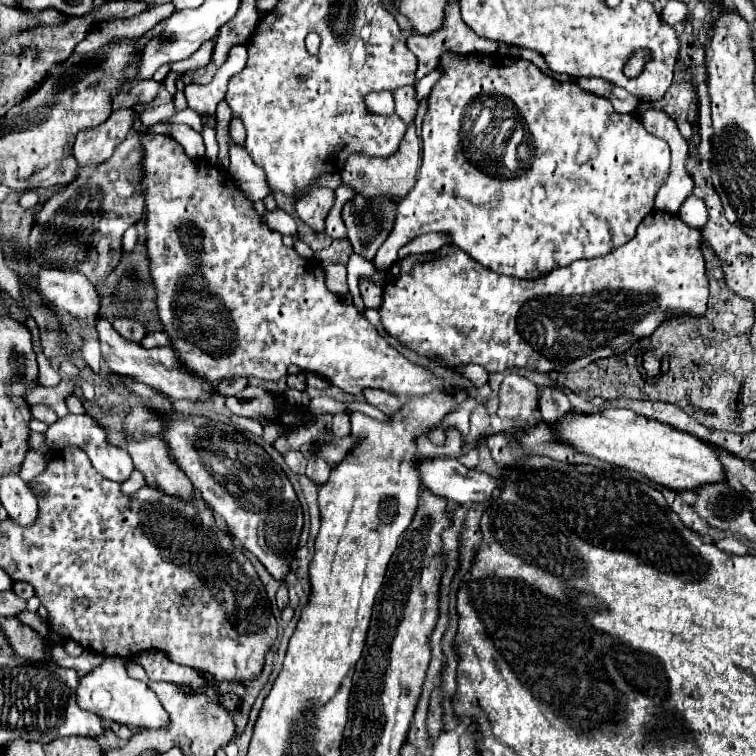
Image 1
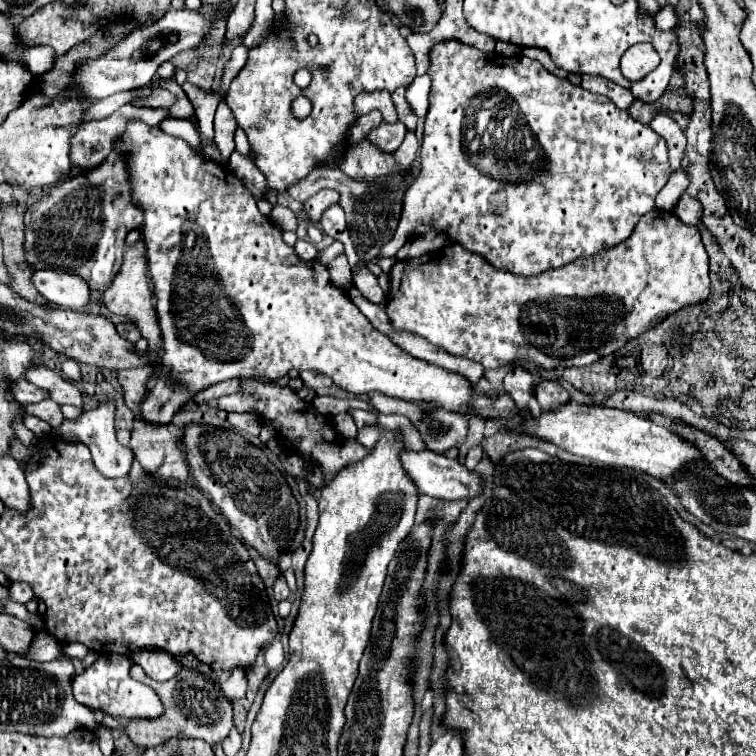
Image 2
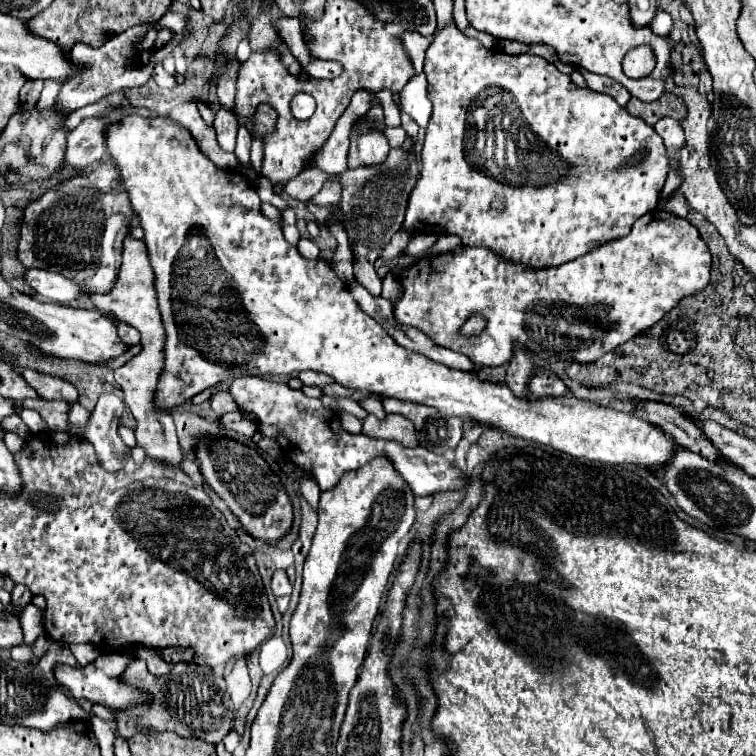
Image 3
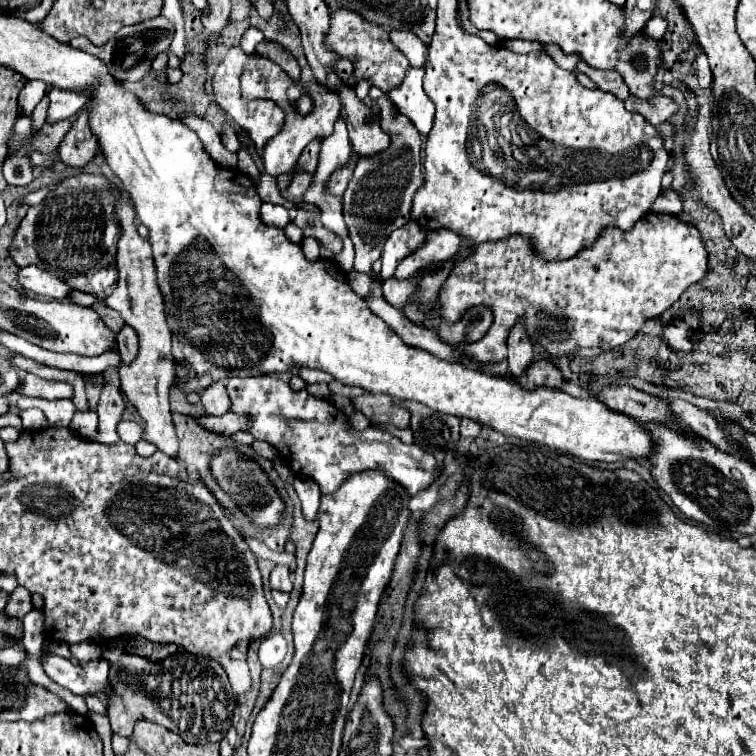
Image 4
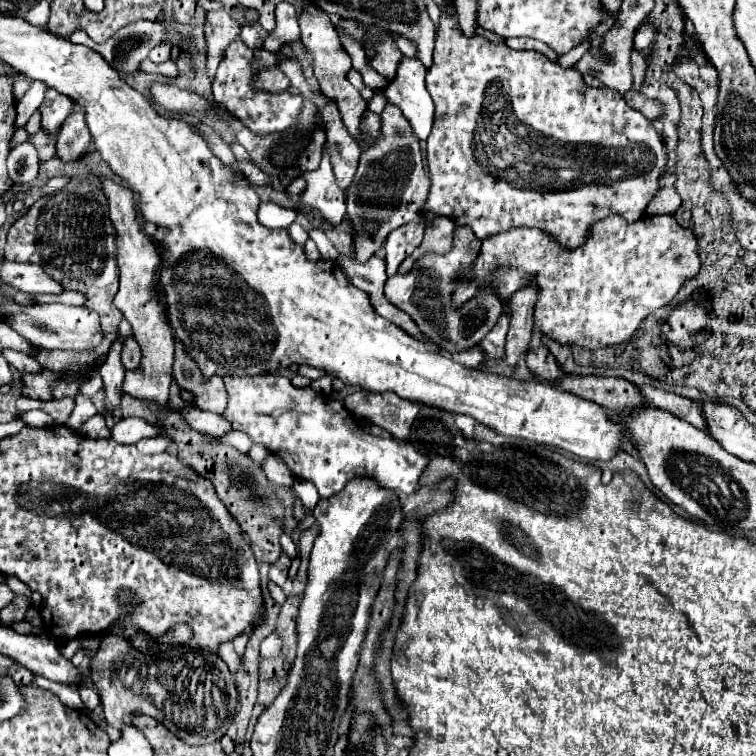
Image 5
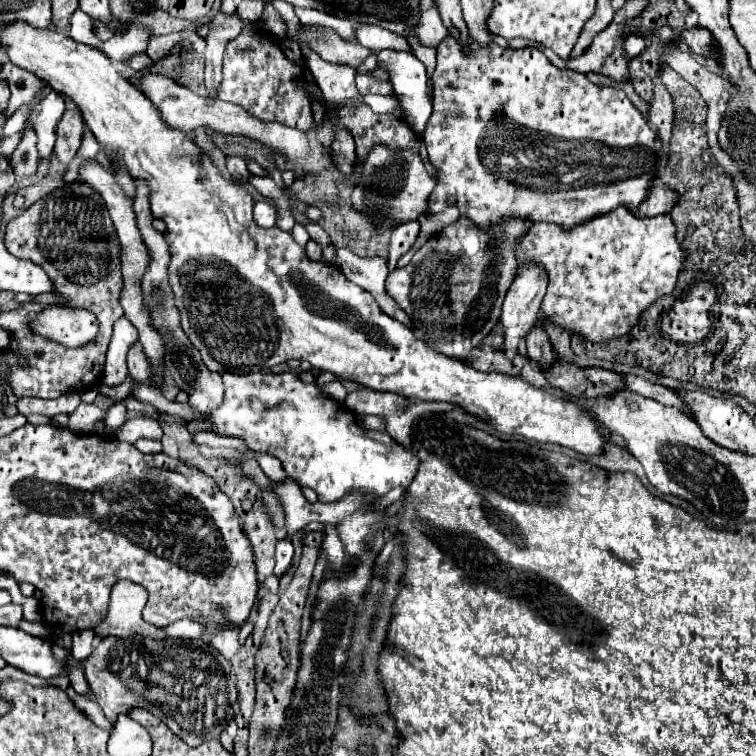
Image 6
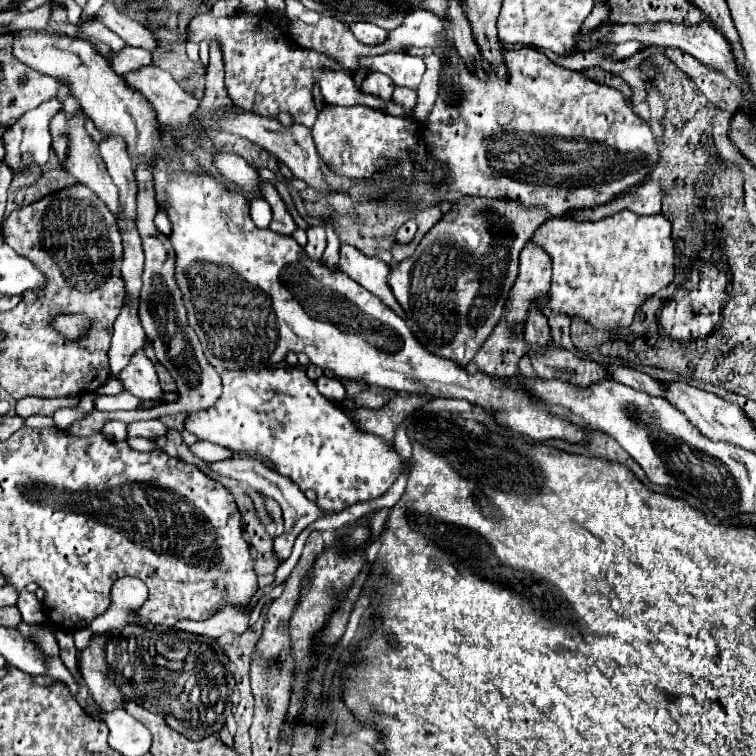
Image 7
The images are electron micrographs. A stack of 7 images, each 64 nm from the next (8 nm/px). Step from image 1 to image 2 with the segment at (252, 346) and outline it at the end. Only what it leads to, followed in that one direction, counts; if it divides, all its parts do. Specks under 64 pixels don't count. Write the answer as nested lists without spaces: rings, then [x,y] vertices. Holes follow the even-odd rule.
[[[138,120],[128,122],[118,146],[128,154],[134,198],[144,212],[142,232],[162,328],[164,366],[168,366],[172,374],[180,374],[180,382],[184,382],[188,390],[192,388],[198,394],[228,378],[278,380],[284,378],[290,368],[296,368],[326,374],[336,386],[352,394],[382,392],[402,400],[430,402],[446,410],[460,410],[460,404],[472,404],[480,414],[488,418],[500,416],[504,420],[518,414],[508,394],[500,394],[498,398],[480,396],[466,378],[412,358],[386,334],[380,334],[364,314],[352,306],[346,292],[330,284],[324,264],[318,260],[304,262],[296,256],[294,248],[284,244],[282,232],[260,214],[252,194],[228,168],[196,154],[184,140],[164,134],[158,126],[148,126]]]

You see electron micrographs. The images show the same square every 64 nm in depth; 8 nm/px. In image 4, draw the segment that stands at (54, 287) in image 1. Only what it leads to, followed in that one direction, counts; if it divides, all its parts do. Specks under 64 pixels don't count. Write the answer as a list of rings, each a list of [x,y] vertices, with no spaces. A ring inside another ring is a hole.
[[[36,266],[20,268],[18,280],[26,290],[30,290],[34,294],[40,294],[40,296],[50,296],[54,300],[66,300],[70,290],[72,290],[68,286],[68,282],[64,282],[58,276],[54,276],[52,272],[40,270]]]

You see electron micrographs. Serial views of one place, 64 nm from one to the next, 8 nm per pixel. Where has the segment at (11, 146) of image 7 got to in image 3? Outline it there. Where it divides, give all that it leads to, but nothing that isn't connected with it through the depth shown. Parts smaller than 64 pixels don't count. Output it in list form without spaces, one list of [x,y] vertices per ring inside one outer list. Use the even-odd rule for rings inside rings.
[[[168,10],[168,14],[164,14],[164,18],[160,18],[160,22],[156,24],[140,24],[140,26],[132,26],[122,34],[116,34],[114,38],[110,38],[108,42],[104,42],[100,48],[90,48],[84,44],[76,44],[72,48],[72,60],[76,62],[76,66],[82,66],[84,70],[78,70],[78,74],[74,74],[60,90],[56,106],[60,108],[60,112],[68,114],[74,112],[82,106],[94,104],[100,98],[112,94],[112,92],[120,92],[120,90],[128,90],[128,88],[136,88],[136,86],[144,86],[150,78],[152,72],[156,68],[158,62],[162,62],[168,54],[172,54],[172,50],[176,46],[180,46],[188,36],[190,36],[190,18],[186,14]],[[150,30],[170,30],[172,32],[172,40],[158,52],[136,52],[136,40],[144,38]]]

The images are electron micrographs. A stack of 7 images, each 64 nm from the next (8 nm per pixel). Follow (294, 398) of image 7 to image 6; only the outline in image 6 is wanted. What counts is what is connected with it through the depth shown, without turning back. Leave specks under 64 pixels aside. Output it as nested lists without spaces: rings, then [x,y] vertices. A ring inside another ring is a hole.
[[[282,372],[282,374],[246,374],[246,376],[240,376],[240,374],[224,374],[222,378],[224,378],[224,402],[222,402],[222,406],[216,408],[216,410],[212,410],[212,414],[210,414],[210,418],[208,418],[206,422],[190,422],[190,424],[188,424],[188,430],[190,430],[192,434],[200,432],[200,430],[208,430],[208,432],[218,432],[218,434],[222,434],[222,436],[240,436],[240,438],[244,438],[244,442],[246,442],[246,446],[248,446],[250,450],[268,452],[268,454],[276,456],[276,458],[282,462],[286,474],[288,474],[292,480],[296,480],[300,486],[310,486],[310,488],[318,494],[318,500],[320,500],[320,502],[340,500],[342,494],[348,492],[348,490],[364,490],[364,492],[372,492],[372,494],[384,496],[388,490],[392,490],[392,488],[396,488],[396,486],[402,486],[402,488],[406,490],[406,488],[412,484],[412,478],[416,476],[418,466],[420,466],[420,458],[418,458],[412,450],[408,450],[408,448],[404,448],[402,444],[398,444],[396,440],[392,440],[392,436],[388,436],[388,432],[384,432],[384,430],[364,430],[364,428],[356,422],[356,416],[354,416],[350,410],[342,408],[340,402],[330,400],[330,398],[328,398],[322,390],[318,390],[314,384],[304,384],[304,382],[298,380],[298,376],[294,376],[294,374],[290,374],[290,372]]]

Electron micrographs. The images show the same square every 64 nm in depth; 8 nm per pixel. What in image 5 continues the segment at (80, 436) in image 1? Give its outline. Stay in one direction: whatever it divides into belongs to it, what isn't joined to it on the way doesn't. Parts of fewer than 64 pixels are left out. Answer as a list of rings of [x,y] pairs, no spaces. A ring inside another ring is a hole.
[[[126,320],[120,322],[120,336],[118,340],[112,344],[110,352],[108,352],[108,360],[106,364],[100,368],[100,376],[104,380],[104,390],[106,390],[106,400],[104,400],[104,408],[102,408],[102,416],[106,420],[108,430],[114,428],[114,410],[120,408],[120,398],[122,398],[122,380],[124,380],[124,366],[120,364],[120,342],[124,336],[132,334],[130,326]]]

